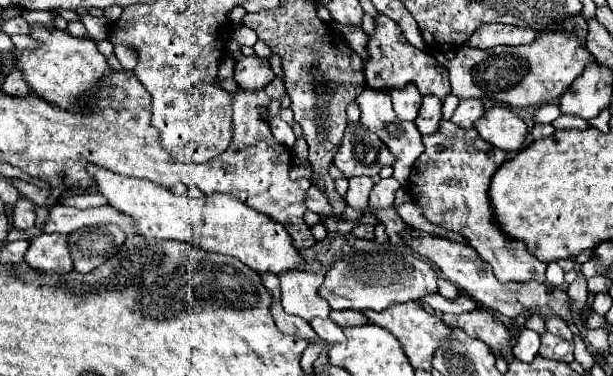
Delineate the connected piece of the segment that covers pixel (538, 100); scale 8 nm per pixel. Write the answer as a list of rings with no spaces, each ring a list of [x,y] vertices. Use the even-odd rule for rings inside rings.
[[[547,31],[535,37],[529,45],[499,45],[493,49],[459,47],[457,55],[447,61],[451,89],[459,99],[491,99],[515,109],[539,107],[557,103],[573,79],[587,63],[595,61],[593,55],[579,43],[579,39],[565,31]]]

